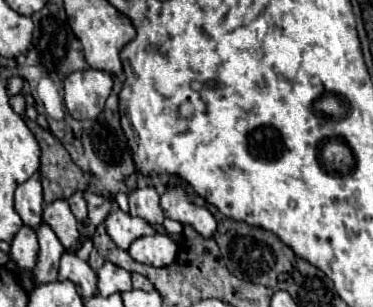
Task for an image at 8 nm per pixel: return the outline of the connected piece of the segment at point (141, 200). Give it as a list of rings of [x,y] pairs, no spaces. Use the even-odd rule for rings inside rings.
[[[142,187],[132,191],[132,195],[128,195],[128,201],[130,201],[130,213],[134,209],[134,213],[146,219],[148,223],[164,221],[164,213],[160,209],[160,195],[154,187]]]

